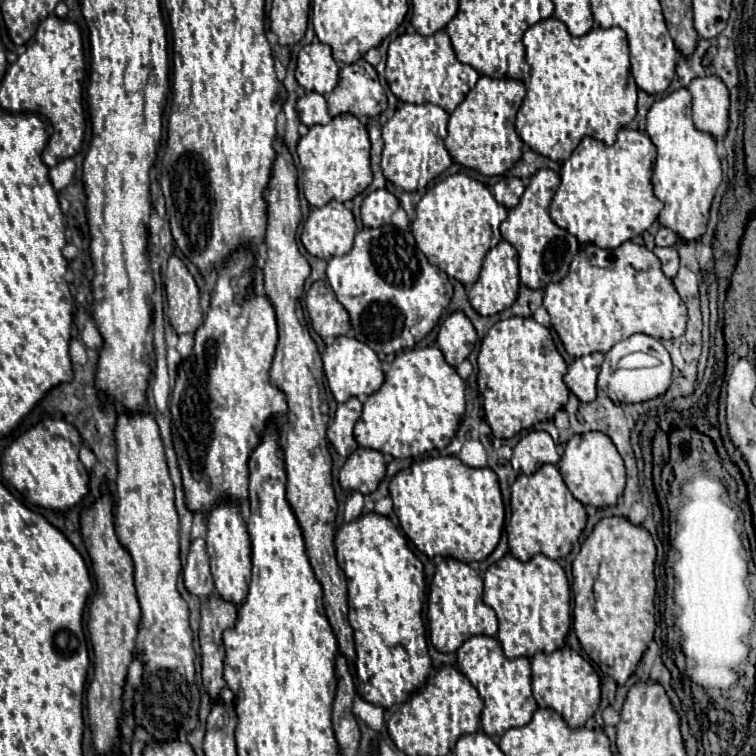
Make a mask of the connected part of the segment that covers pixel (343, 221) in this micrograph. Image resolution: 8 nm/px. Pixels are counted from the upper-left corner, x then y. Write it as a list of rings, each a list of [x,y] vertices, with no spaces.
[[[331,200],[323,208],[309,212],[301,242],[311,256],[331,260],[333,256],[343,256],[351,250],[355,230],[351,210],[337,200]]]

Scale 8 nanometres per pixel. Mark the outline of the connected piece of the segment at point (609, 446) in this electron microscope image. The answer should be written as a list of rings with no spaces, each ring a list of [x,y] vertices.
[[[587,432],[573,436],[565,444],[565,452],[559,462],[559,472],[571,490],[571,494],[583,504],[583,506],[595,506],[595,508],[607,508],[615,506],[619,496],[625,488],[625,466],[623,460],[613,446],[613,442],[601,434],[601,432]]]

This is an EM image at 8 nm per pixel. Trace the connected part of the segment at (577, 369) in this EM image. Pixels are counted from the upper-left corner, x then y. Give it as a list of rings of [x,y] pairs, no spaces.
[[[593,352],[593,354],[577,358],[569,366],[569,372],[565,374],[563,380],[565,380],[567,388],[581,402],[593,402],[595,400],[595,396],[597,396],[595,380],[597,380],[597,372],[599,372],[601,362],[603,362],[603,354],[601,352]]]

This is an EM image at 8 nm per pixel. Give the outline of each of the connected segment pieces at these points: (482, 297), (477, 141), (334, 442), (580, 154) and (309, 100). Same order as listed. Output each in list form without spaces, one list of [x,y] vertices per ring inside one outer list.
[[[501,240],[495,248],[491,248],[483,260],[483,270],[479,280],[469,288],[467,296],[469,302],[473,306],[473,310],[481,316],[491,316],[497,312],[503,312],[505,308],[509,308],[515,300],[517,300],[517,292],[519,292],[519,264],[517,264],[517,252],[515,248]]]
[[[481,76],[475,88],[455,108],[449,118],[449,134],[445,138],[451,158],[483,176],[503,176],[521,158],[523,142],[515,132],[515,114],[525,98],[525,84],[521,80],[495,80]]]
[[[351,398],[345,404],[339,404],[337,412],[327,426],[327,440],[337,450],[339,456],[347,458],[357,450],[357,442],[353,438],[353,426],[359,420],[363,404],[357,398]]]
[[[623,128],[617,134],[617,140],[613,146],[605,146],[603,142],[593,138],[583,138],[581,144],[573,150],[571,158],[565,160],[563,164],[561,184],[549,208],[553,222],[559,228],[565,228],[567,232],[571,232],[581,244],[595,244],[605,250],[617,248],[623,242],[637,238],[647,228],[651,228],[651,224],[657,220],[663,208],[663,204],[655,198],[651,188],[653,164],[655,164],[655,146],[649,140],[649,136],[643,132]]]
[[[309,92],[305,94],[303,98],[297,100],[297,106],[295,106],[297,114],[299,114],[299,120],[305,124],[305,126],[315,126],[315,124],[329,124],[331,122],[331,116],[327,112],[327,102],[321,94],[317,92]]]

